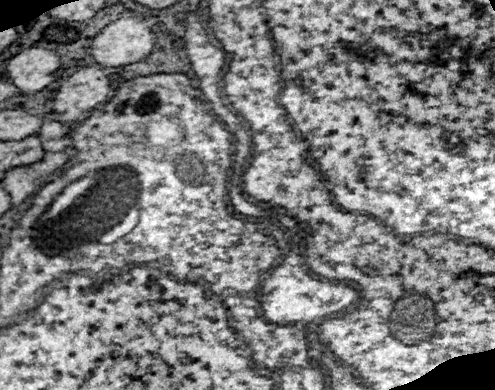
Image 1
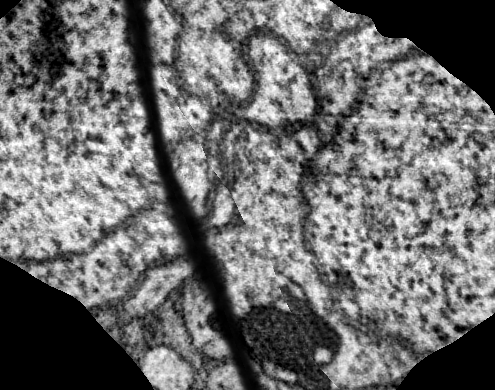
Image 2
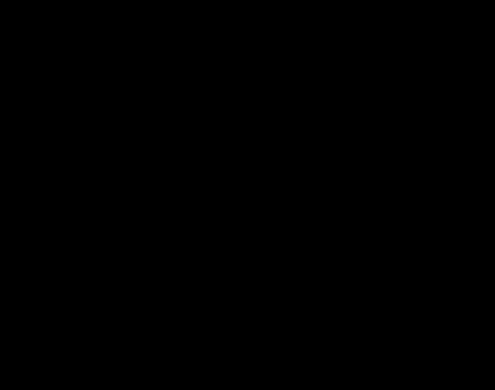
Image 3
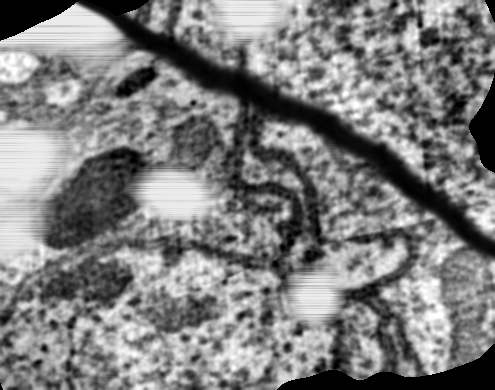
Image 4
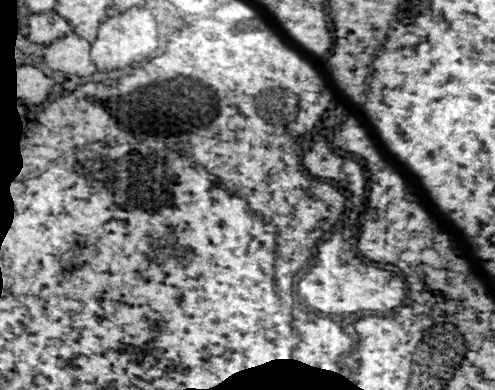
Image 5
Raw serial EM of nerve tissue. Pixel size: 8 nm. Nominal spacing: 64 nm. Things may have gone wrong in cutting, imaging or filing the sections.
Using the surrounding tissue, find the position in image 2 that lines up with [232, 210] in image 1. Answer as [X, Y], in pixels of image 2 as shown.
[233, 216]

